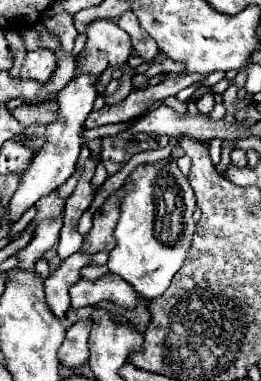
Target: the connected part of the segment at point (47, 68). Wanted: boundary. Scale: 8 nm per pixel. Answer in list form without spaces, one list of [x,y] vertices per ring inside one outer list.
[[[49,49],[31,51],[25,57],[25,63],[21,67],[21,77],[37,79],[37,81],[49,81],[57,69],[57,57]]]

